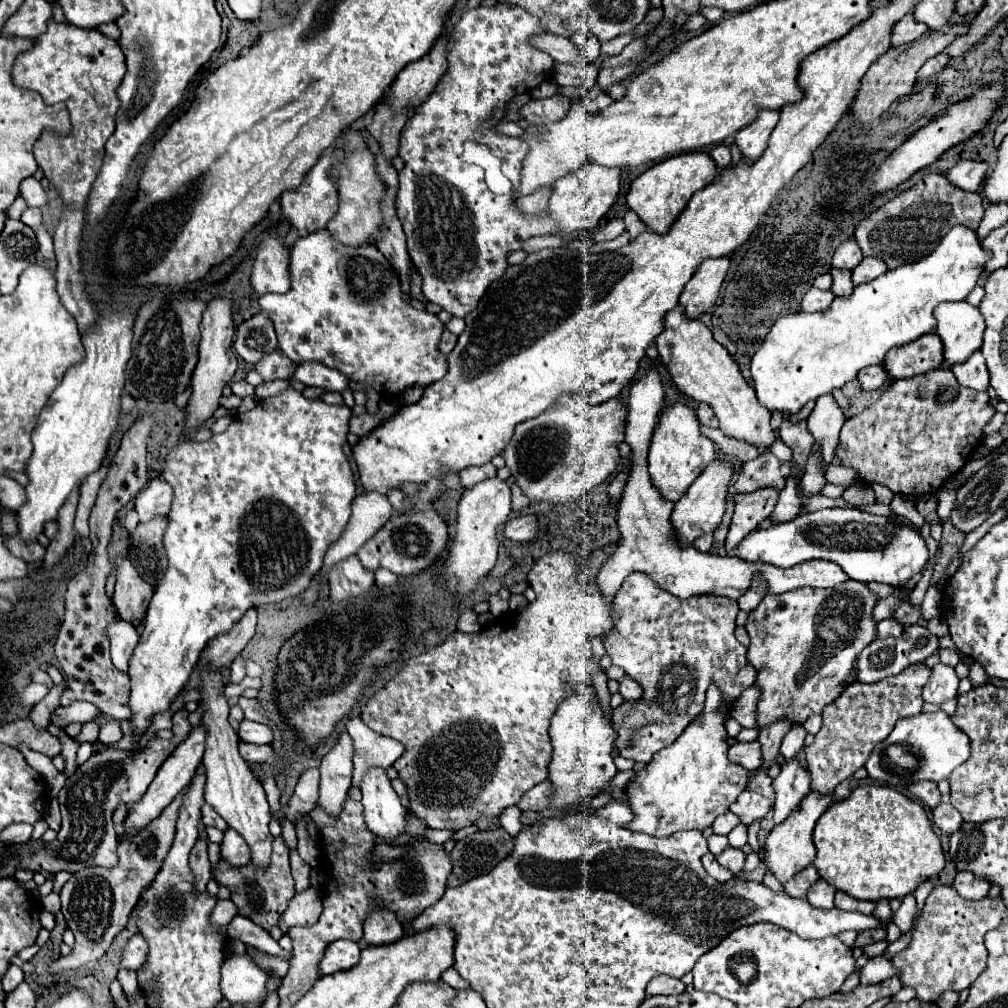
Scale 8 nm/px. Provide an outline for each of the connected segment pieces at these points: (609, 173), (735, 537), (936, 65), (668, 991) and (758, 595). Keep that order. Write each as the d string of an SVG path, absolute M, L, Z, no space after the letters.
M588 161L588 165L582 165L578 173L566 175L558 179L552 185L552 195L548 203L548 213L558 225L558 233L568 235L574 231L590 231L598 225L598 221L604 217L604 213L614 203L620 189L620 169L608 169L602 165L594 165L594 161Z
M762 487L754 493L736 495L734 517L730 523L728 537L726 537L728 553L732 553L740 545L742 537L756 531L758 525L772 515L774 505L778 503L778 495L780 495L780 491L774 487Z
M938 53L936 57L928 59L928 61L922 65L922 69L918 71L918 77L920 77L920 79L928 79L928 77L932 77L932 75L940 73L940 71L946 67L948 59L950 59L950 57L948 57L946 53Z
M660 975L660 977L654 977L654 981L648 983L646 993L650 997L652 995L680 995L684 989L686 989L686 985L680 979L672 979L668 975Z
M750 589L750 593L744 593L740 599L738 599L738 605L742 611L752 611L758 603L762 601L762 589Z

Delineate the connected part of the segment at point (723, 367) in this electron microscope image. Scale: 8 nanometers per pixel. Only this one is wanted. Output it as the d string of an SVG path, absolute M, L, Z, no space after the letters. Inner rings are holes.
M680 307L668 311L664 317L664 331L656 339L656 347L660 359L668 365L674 383L696 401L708 403L714 409L724 435L754 445L760 455L768 453L770 445L776 441L774 429L770 425L772 415L758 403L756 391L746 383L736 361L712 337L712 331L702 321L686 319Z

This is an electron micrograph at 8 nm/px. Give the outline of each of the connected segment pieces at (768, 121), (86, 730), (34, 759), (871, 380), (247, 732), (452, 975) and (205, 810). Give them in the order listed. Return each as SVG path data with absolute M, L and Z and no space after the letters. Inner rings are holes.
M762 109L750 125L746 125L744 129L738 131L736 143L746 159L756 161L762 155L762 151L766 149L766 141L778 123L778 117L780 117L778 111Z
M96 719L96 721L88 721L88 723L84 723L82 733L80 733L76 739L78 739L80 743L84 743L84 741L98 741L98 731L100 731L98 719Z
M24 743L16 745L16 749L24 755L24 759L28 761L30 767L34 767L42 777L46 777L46 781L52 781L52 779L58 775L58 769L52 765L52 759L50 759L50 757L46 757L46 755L42 755L42 753L38 753L38 751L32 751L32 749L30 749L28 745L24 745Z
M882 363L878 365L870 365L866 369L862 369L862 373L858 373L858 381L862 385L864 391L870 391L870 389L880 389L886 381L890 381L892 377L886 375L886 369Z
M244 719L240 723L238 737L244 739L246 743L254 743L254 745L270 745L274 741L274 733L270 727L262 725L262 723L248 721L248 719Z
M450 967L450 969L446 969L446 971L442 973L442 981L448 983L450 987L454 987L454 989L466 989L466 987L470 987L470 985L460 977L460 973L458 973L454 967Z
M208 803L202 805L202 823L204 823L204 825L214 825L214 827L218 827L218 829L222 829L222 831L228 827L226 821L224 821L218 813L214 813L214 809L212 809Z

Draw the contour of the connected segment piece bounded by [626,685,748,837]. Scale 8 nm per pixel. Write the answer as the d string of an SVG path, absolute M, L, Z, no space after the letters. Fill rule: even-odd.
M710 685L702 717L692 721L674 741L674 745L658 751L654 759L638 771L636 779L626 787L626 801L636 815L626 825L628 829L654 837L666 837L682 829L702 831L710 827L718 815L726 813L728 807L738 799L738 795L746 789L748 769L728 759L728 707L730 705L724 701L718 685Z

